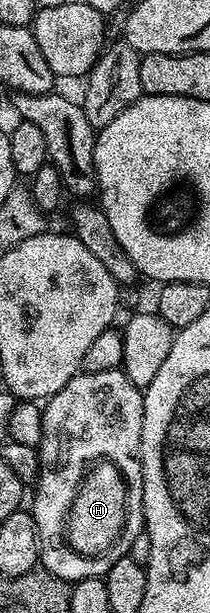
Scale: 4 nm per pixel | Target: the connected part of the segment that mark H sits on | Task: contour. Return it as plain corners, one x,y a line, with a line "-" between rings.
111,462
95,463
86,473
66,522
67,542
81,555
107,553
126,522
126,482

